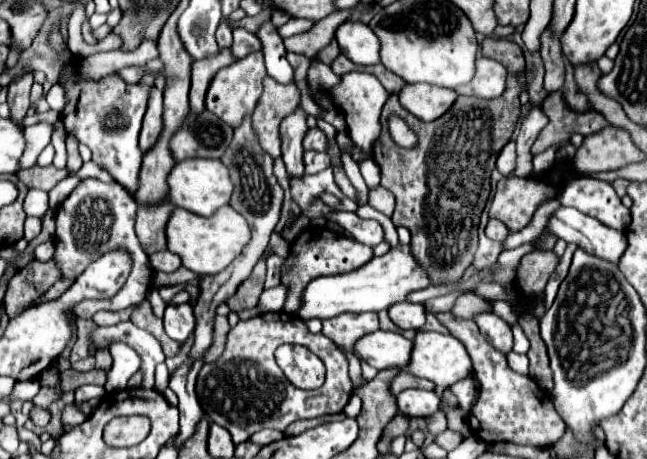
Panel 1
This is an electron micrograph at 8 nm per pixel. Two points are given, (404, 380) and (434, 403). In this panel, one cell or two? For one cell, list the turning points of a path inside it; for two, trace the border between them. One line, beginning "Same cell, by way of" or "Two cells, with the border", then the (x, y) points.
Two cells, with the border (396, 398), (397, 395), (405, 391), (405, 389), (435, 389)

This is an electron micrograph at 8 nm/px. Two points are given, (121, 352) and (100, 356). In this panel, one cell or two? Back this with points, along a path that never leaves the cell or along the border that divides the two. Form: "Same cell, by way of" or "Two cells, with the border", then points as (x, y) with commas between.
Two cells, with the border (108, 348), (113, 358), (113, 365), (110, 372), (108, 373)

